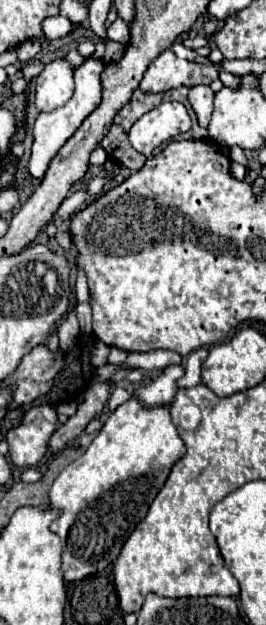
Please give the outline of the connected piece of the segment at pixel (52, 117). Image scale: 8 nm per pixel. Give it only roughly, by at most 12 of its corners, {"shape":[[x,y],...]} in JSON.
{"shape":[[93,54],[75,68],[75,94],[33,126],[29,172],[51,158],[101,104],[105,64]]}

